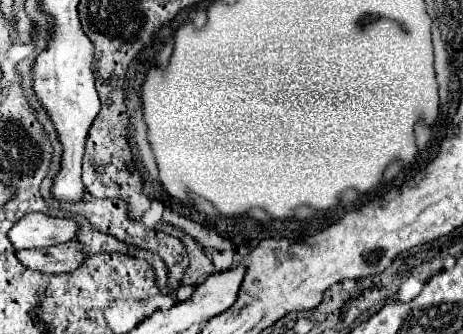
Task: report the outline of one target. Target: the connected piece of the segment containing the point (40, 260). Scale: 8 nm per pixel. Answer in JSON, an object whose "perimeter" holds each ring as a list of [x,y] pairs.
{"perimeter":[[[71,240],[41,250],[17,250],[17,258],[27,268],[41,270],[47,274],[61,274],[79,268],[87,260],[87,250],[77,240]]]}

